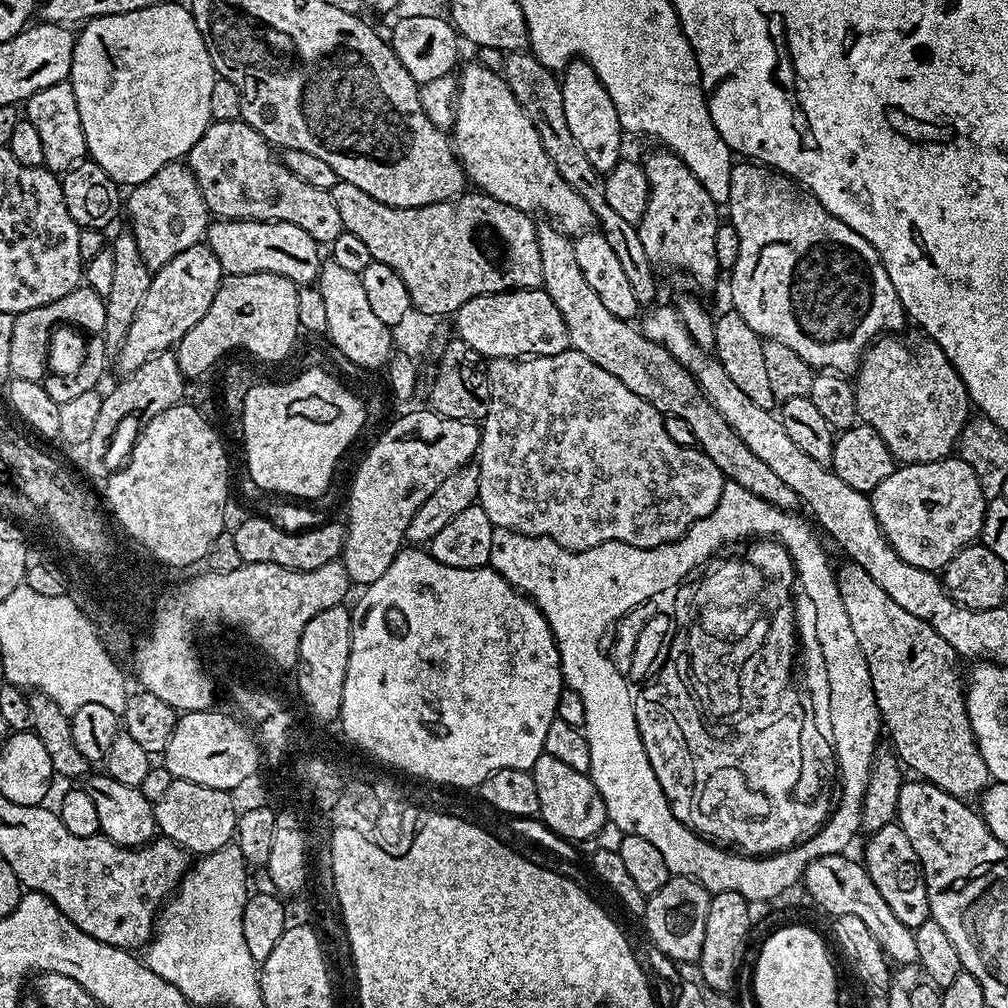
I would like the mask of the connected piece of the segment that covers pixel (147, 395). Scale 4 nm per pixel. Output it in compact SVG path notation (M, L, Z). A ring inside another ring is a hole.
M171 351L159 352L156 356L150 357L138 370L127 373L109 392L103 393L104 401L98 409L98 418L94 425L94 431L86 445L88 451L88 464L96 468L108 456L108 443L116 436L116 431L127 422L131 416L157 416L162 410L171 408L173 404L179 404L185 399L184 384L186 378L178 366L175 355Z

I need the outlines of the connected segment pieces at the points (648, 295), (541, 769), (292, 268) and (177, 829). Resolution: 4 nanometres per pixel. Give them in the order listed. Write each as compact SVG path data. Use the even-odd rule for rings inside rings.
M526 50L507 55L506 66L502 75L519 104L526 110L527 116L534 122L543 150L549 155L555 169L590 206L599 231L605 234L609 245L613 247L614 254L620 260L621 269L625 273L625 277L629 279L634 298L641 304L641 307L646 308L653 305L657 301L655 298L658 294L655 267L649 262L649 256L643 249L637 225L624 221L622 215L611 209L610 202L606 200L603 175L594 170L594 166L591 166L590 162L587 161L586 154L579 148L579 143L575 141L563 111L559 77L551 69L542 66L536 56Z
M546 755L540 756L530 771L534 786L538 789L539 819L549 831L568 842L577 842L598 835L604 824L606 828L609 823L606 802L602 802L602 794L598 794L598 786L594 786L588 773L573 770L563 762L558 762L558 758Z
M213 219L206 233L208 249L218 258L221 269L229 276L273 272L285 276L297 286L317 283L322 263L321 245L316 243L302 226L272 220Z
M174 778L169 788L162 793L162 798L158 798L158 802L154 805L154 818L159 835L163 839L174 841L179 848L189 854L207 854L233 843L236 835L238 807L236 808L232 798L234 798L232 792L223 792L210 786L198 786L198 782Z

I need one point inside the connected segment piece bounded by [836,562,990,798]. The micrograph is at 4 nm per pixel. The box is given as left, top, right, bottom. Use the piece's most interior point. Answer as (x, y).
(922, 702)

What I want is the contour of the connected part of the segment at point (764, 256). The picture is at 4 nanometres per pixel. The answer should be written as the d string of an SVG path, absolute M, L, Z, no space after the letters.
M736 162L732 165L730 174L730 194L726 201L726 207L730 215L730 223L738 230L740 245L738 246L738 262L730 269L732 276L732 304L731 307L741 316L746 318L746 326L754 330L764 340L777 340L784 345L790 346L794 354L802 358L814 370L831 370L835 373L852 374L859 368L861 359L873 340L881 334L896 334L901 330L900 327L906 324L906 313L902 302L898 298L898 290L894 290L894 282L890 282L890 274L886 274L886 266L881 262L878 250L862 238L846 222L834 218L822 202L818 202L801 185L797 184L790 176L785 176L783 172L777 172L776 169L767 167L759 162Z

